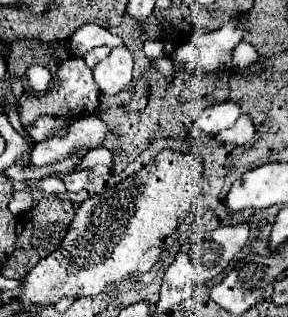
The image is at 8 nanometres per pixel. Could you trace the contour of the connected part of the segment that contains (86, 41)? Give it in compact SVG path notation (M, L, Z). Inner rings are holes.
M85 23L83 27L77 29L77 37L71 39L71 49L75 51L77 57L83 57L97 45L111 45L111 47L121 47L125 45L121 37L109 33L107 29L95 25L95 23Z

